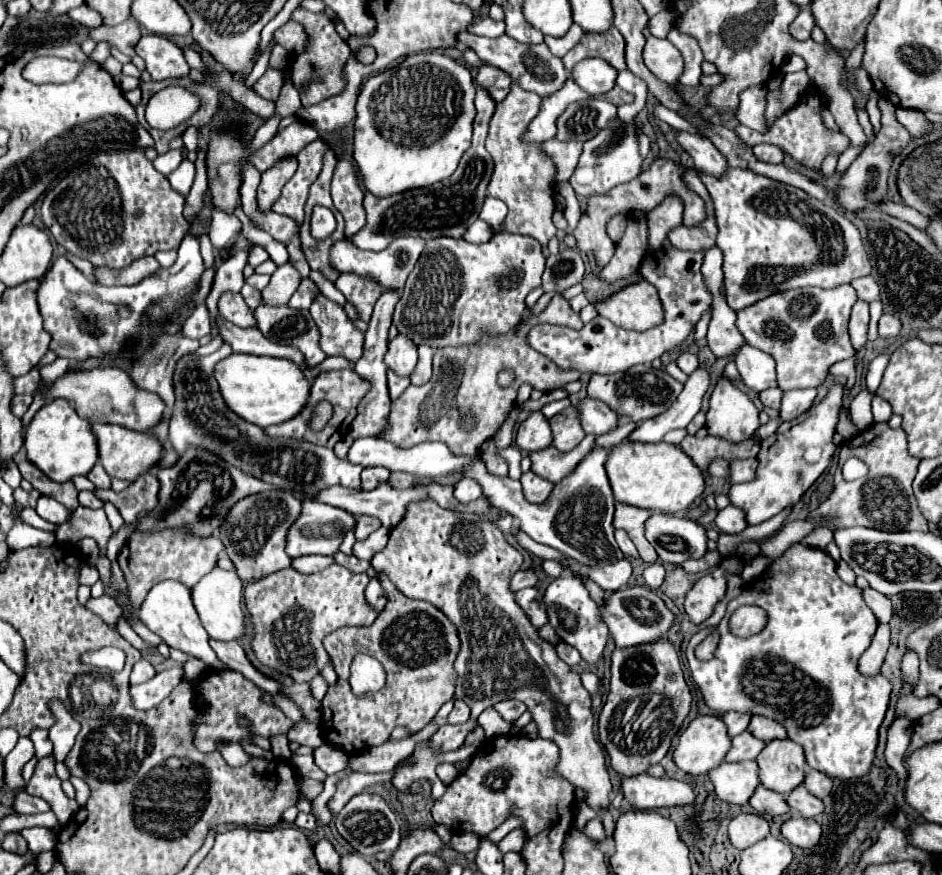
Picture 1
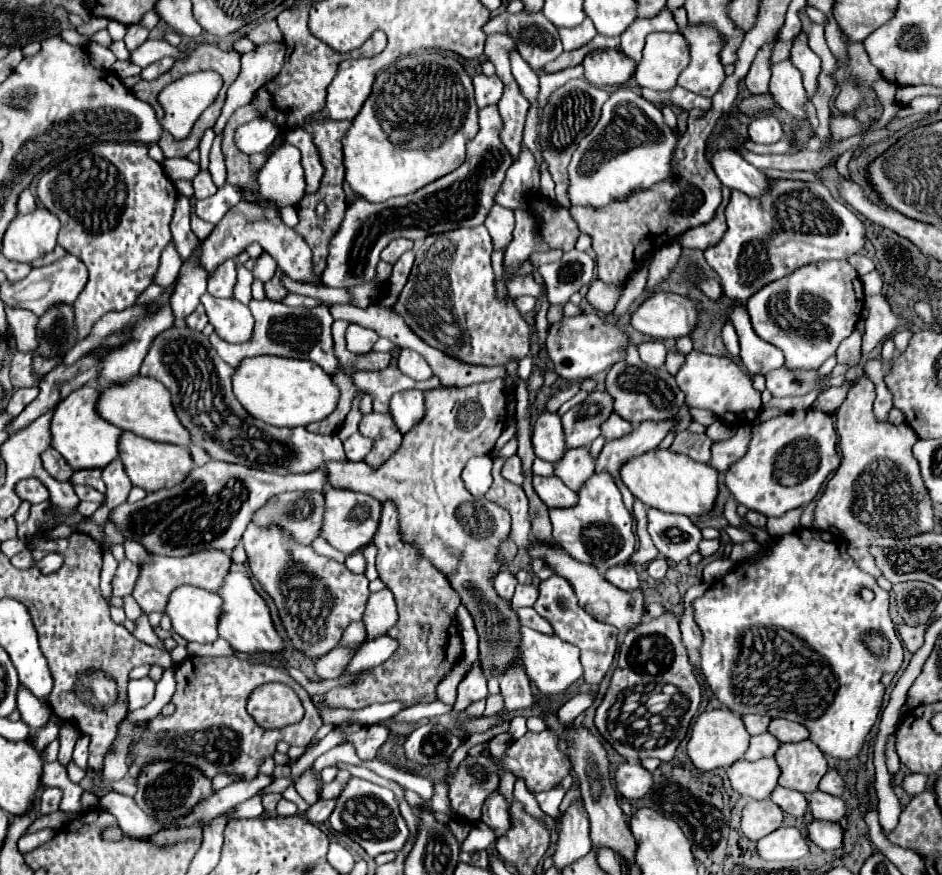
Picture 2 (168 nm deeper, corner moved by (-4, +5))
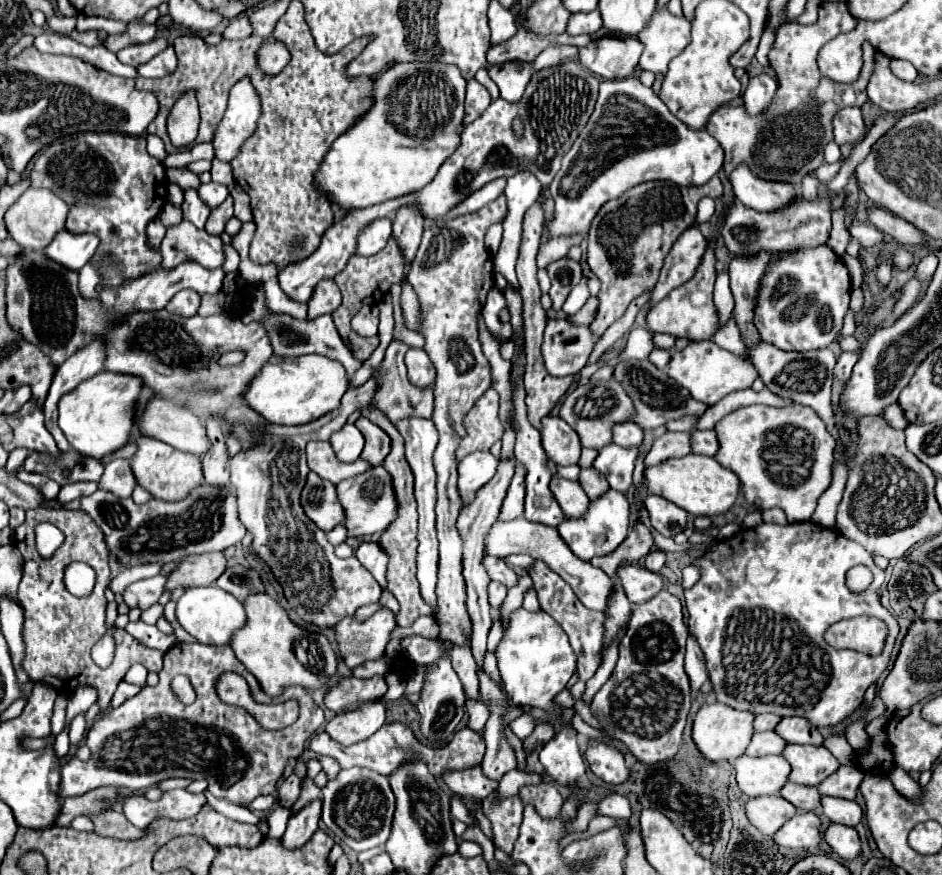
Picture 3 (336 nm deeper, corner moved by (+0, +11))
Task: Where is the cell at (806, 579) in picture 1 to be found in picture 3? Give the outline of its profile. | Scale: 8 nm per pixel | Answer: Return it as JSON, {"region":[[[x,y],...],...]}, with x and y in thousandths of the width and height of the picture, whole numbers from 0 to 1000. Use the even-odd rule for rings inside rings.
{"region":[[[864,597],[834,601],[807,599],[760,619],[760,624],[732,645],[743,649],[743,663],[735,674],[726,677],[730,720],[747,745],[749,763],[754,768],[754,779],[762,802],[783,811],[794,811],[798,816],[820,814],[830,821],[851,818],[864,830],[885,830],[913,809],[921,784],[926,784],[941,766],[953,725],[951,706],[934,690],[934,681],[930,679],[934,677],[941,656],[928,645],[926,635],[911,619],[896,615],[887,606],[873,603]],[[911,645],[921,647],[926,654],[926,667],[915,679],[907,679],[898,670],[898,654]],[[803,647],[809,647],[809,656],[805,651],[805,658]],[[811,670],[813,695],[809,699]],[[743,679],[745,683],[741,683]],[[909,704],[928,704],[941,713],[943,725],[932,750],[921,750],[909,743],[885,743],[881,736],[877,736],[875,722],[881,713]]]}

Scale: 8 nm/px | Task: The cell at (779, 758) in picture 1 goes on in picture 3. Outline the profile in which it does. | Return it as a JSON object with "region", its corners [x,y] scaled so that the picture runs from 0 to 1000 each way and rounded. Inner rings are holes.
{"region":[[[837,850],[830,864],[841,873],[839,891],[845,896],[868,898],[892,878],[892,871],[875,853]]]}

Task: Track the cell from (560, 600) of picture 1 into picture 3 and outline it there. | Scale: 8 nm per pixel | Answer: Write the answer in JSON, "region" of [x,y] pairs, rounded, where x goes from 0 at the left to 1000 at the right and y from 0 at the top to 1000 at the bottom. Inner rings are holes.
{"region":[[[567,640],[563,651],[561,651],[567,672],[571,674],[571,686],[573,686],[573,695],[580,697],[590,711],[594,711],[594,715],[599,718],[599,722],[605,729],[607,743],[614,752],[614,770],[616,777],[626,777],[635,763],[635,738],[639,738],[639,699],[631,699],[631,697],[622,697],[622,693],[618,693],[618,688],[611,683],[611,679],[607,677],[607,672],[575,640]]]}

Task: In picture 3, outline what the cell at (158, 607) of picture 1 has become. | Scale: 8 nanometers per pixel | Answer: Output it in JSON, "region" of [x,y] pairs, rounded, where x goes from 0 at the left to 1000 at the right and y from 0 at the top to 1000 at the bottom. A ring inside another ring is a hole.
{"region":[[[231,670],[200,672],[187,690],[187,706],[189,706],[191,715],[202,727],[208,729],[208,734],[219,736],[219,738],[242,738],[246,731],[246,725],[261,713],[259,690],[255,686],[251,686],[244,677],[240,677]]]}

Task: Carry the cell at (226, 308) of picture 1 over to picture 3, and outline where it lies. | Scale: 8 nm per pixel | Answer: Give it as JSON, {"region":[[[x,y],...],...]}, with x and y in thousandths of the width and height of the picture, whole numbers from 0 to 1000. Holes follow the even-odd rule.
{"region":[[[193,251],[191,256],[178,261],[170,288],[172,302],[178,309],[180,304],[189,304],[189,290],[200,297],[208,297],[219,306],[231,306],[238,302],[234,270],[225,270],[217,261],[208,261],[200,251]]]}

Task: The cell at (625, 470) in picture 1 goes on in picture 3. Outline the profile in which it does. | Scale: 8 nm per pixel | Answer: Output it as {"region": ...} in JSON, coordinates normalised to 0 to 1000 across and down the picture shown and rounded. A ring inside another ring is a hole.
{"region":[[[728,519],[726,523],[715,523],[707,526],[699,533],[692,533],[690,537],[684,539],[688,549],[688,558],[692,565],[699,565],[718,578],[724,578],[735,590],[760,590],[769,587],[777,581],[781,574],[781,567],[786,562],[786,549],[781,542],[766,530],[760,528],[756,521],[743,521],[743,519]]]}

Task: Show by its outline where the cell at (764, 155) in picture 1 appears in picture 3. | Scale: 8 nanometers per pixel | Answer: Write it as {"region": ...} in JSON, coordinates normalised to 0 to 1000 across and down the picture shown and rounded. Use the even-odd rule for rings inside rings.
{"region":[[[809,82],[800,89],[796,89],[796,96],[790,105],[790,119],[796,126],[796,130],[809,128],[820,117],[824,101],[826,101],[826,94],[815,82]]]}

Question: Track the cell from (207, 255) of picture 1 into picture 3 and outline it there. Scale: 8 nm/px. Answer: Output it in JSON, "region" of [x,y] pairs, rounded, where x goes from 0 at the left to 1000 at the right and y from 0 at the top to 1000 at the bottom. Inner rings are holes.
{"region":[[[197,191],[178,192],[176,193],[176,202],[179,209],[184,209],[184,206],[186,206],[194,217],[209,216],[213,210],[211,201]]]}

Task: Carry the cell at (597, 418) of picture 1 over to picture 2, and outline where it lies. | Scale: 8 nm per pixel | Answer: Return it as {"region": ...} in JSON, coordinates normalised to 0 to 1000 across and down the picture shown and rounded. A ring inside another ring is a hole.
{"region":[[[650,471],[650,473],[645,475],[645,480],[639,482],[637,489],[639,489],[639,498],[641,498],[643,503],[654,503],[656,498],[662,498],[665,494],[669,494],[671,485],[669,485],[667,480],[660,480],[660,475],[656,475],[654,471]]]}

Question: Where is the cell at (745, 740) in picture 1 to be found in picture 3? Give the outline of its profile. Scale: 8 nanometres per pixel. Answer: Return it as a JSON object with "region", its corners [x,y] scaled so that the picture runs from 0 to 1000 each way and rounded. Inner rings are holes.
{"region":[[[803,837],[798,841],[798,848],[792,857],[794,864],[817,864],[817,862],[830,862],[834,855],[834,846],[828,843],[824,837]]]}

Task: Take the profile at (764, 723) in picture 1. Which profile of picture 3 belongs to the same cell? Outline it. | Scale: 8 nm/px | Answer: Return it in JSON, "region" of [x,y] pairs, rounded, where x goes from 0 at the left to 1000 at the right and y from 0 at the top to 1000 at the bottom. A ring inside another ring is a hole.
{"region":[[[830,821],[830,825],[824,830],[824,837],[839,850],[873,853],[875,848],[868,832],[860,827],[856,821]]]}

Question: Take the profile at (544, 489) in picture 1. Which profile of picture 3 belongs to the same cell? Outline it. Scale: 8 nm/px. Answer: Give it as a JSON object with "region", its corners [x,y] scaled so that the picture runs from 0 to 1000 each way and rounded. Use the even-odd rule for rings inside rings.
{"region":[[[588,544],[584,551],[584,560],[599,583],[601,592],[618,592],[622,587],[626,571],[614,551]]]}

